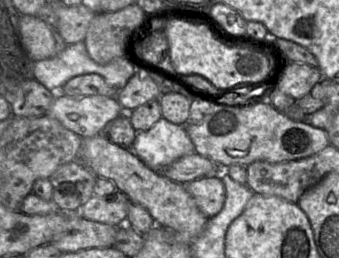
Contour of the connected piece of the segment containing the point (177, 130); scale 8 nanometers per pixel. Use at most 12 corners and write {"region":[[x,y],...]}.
{"region":[[161,117],[130,148],[159,171],[195,153],[185,125]]}

